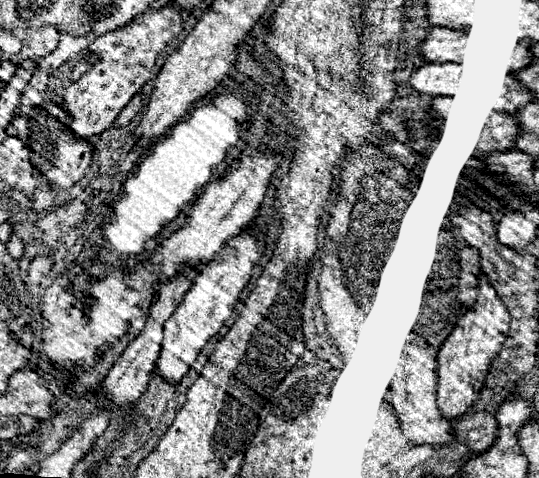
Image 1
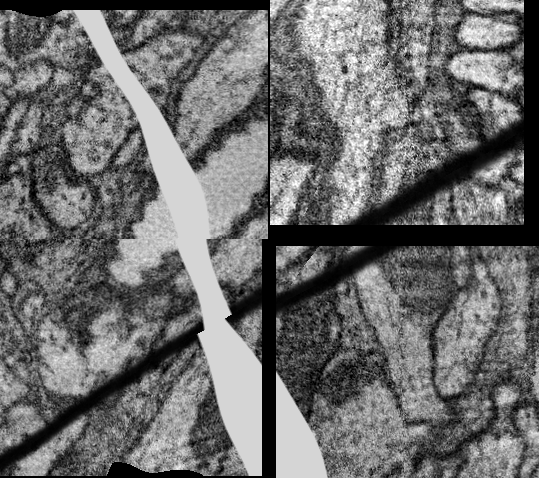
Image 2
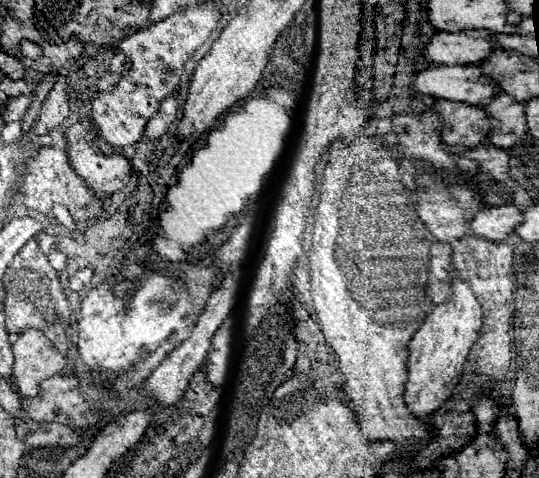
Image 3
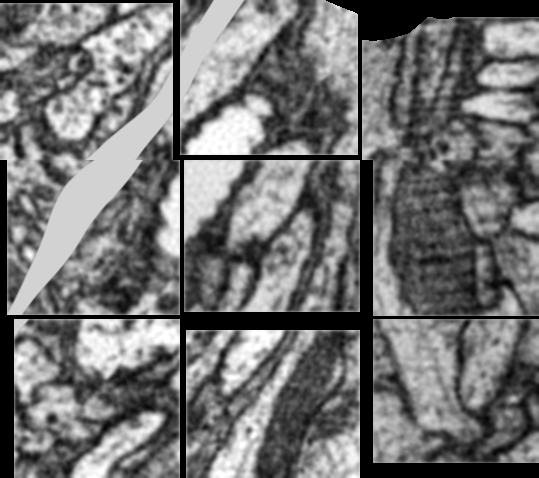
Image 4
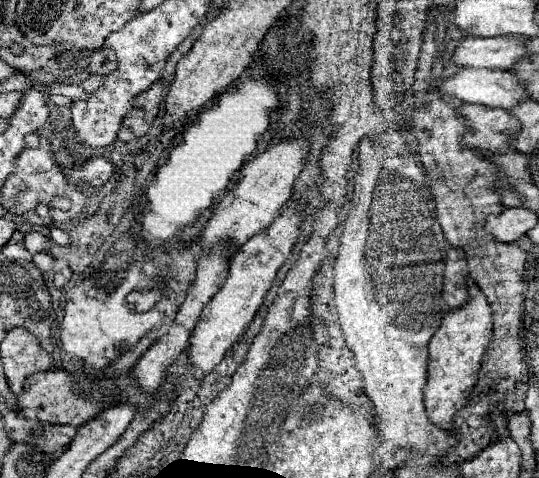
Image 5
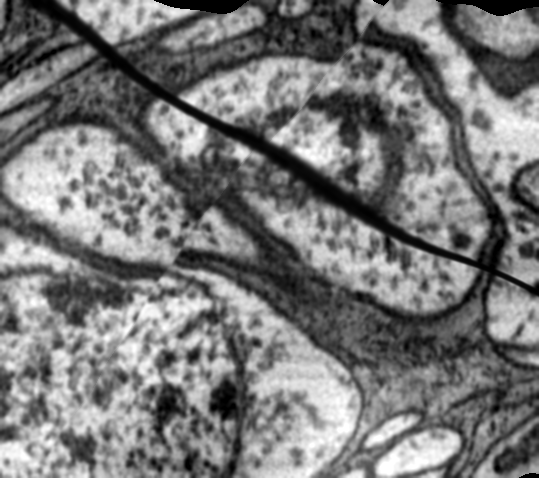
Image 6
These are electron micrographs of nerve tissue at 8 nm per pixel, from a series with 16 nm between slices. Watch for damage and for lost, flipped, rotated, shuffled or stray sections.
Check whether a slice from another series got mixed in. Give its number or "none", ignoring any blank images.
6

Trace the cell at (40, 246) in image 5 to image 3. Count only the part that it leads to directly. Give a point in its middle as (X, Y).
(48, 243)

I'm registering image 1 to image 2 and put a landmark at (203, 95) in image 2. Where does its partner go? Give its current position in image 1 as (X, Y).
(184, 68)

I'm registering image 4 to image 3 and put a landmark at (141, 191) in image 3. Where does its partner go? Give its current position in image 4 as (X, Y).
(132, 204)

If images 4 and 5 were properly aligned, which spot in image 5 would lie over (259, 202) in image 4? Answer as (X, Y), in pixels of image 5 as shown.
(240, 210)

